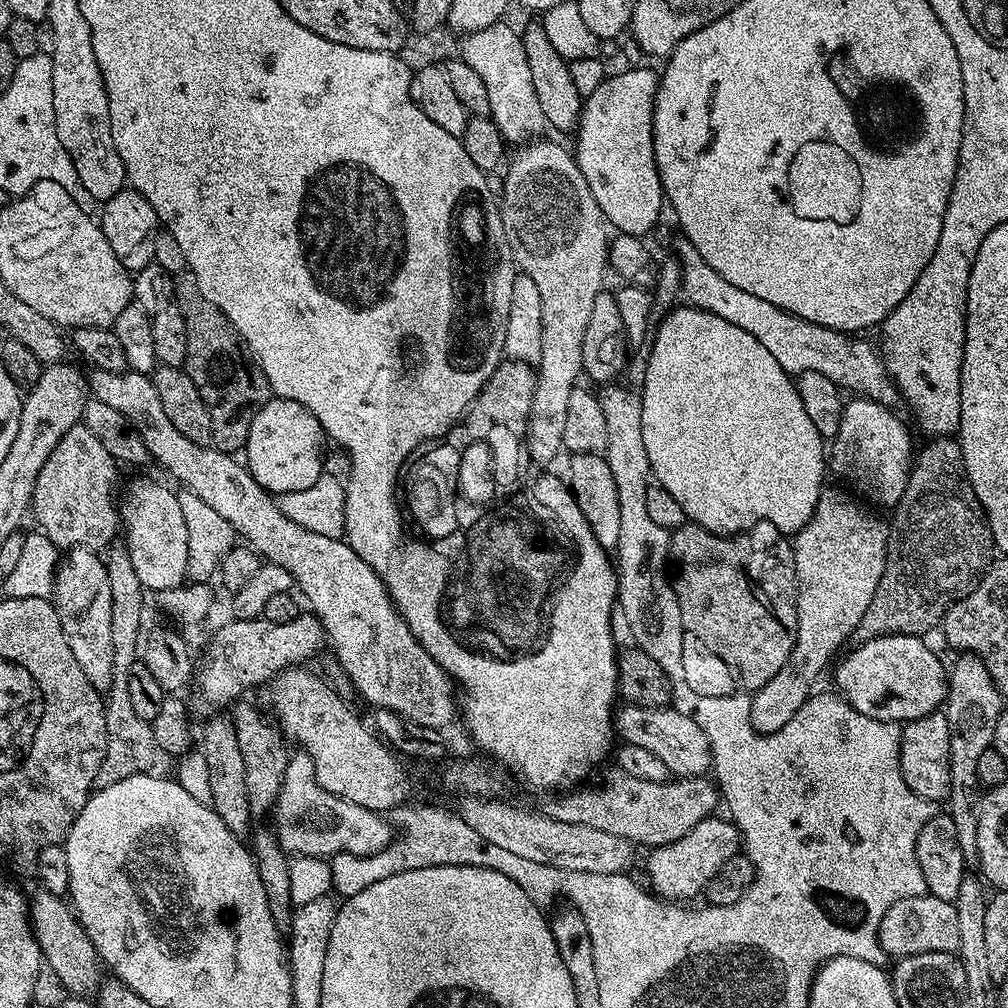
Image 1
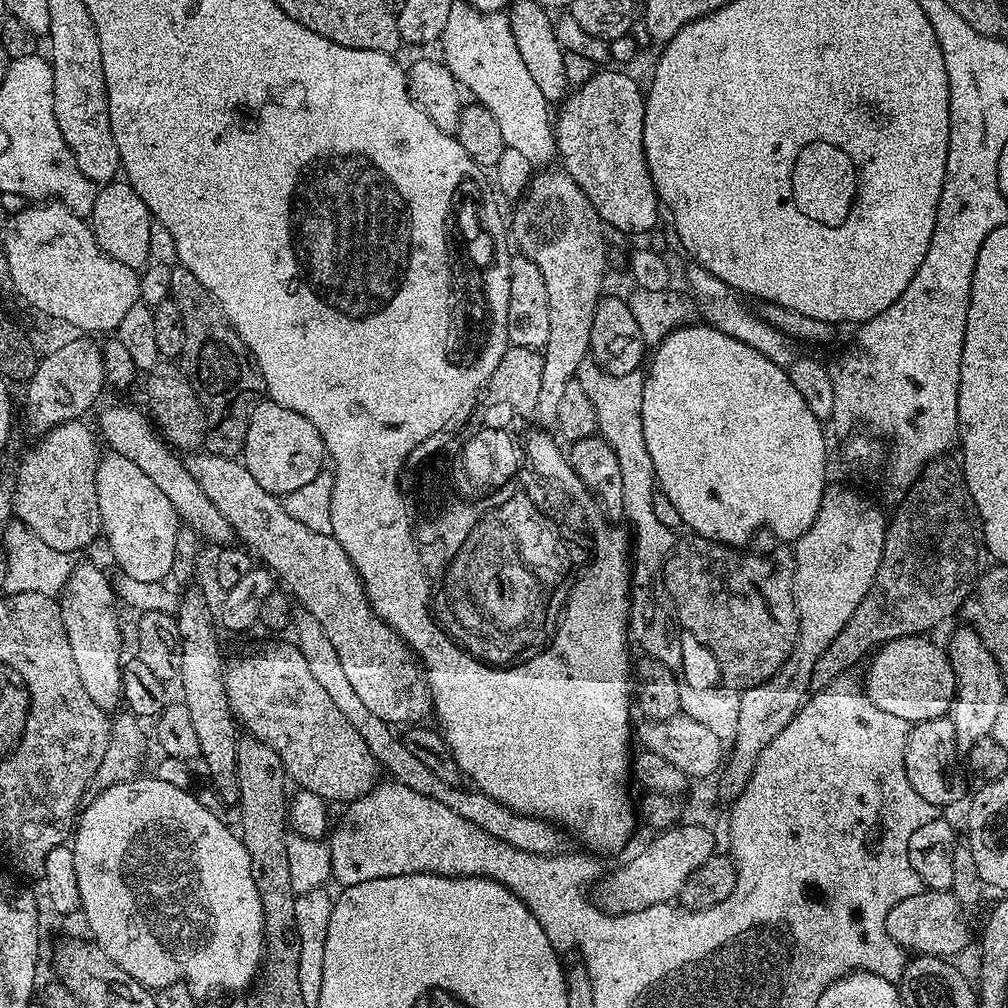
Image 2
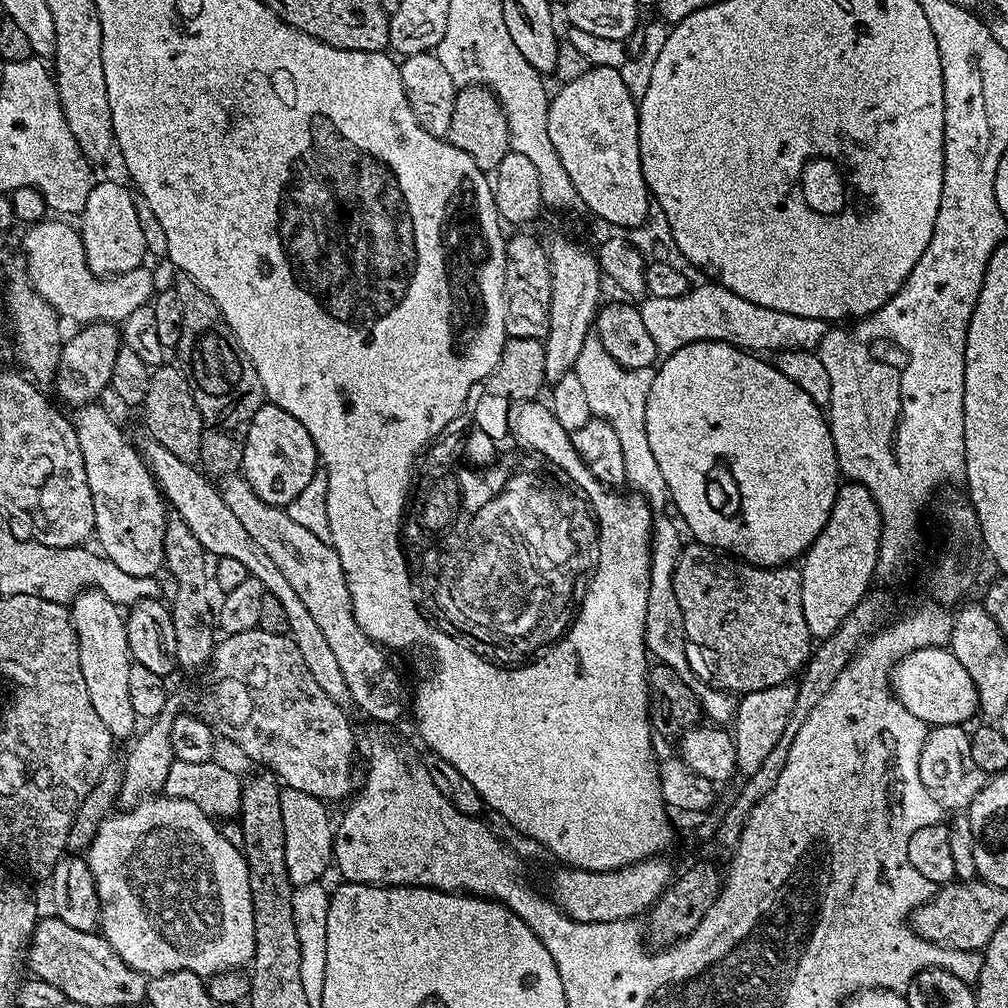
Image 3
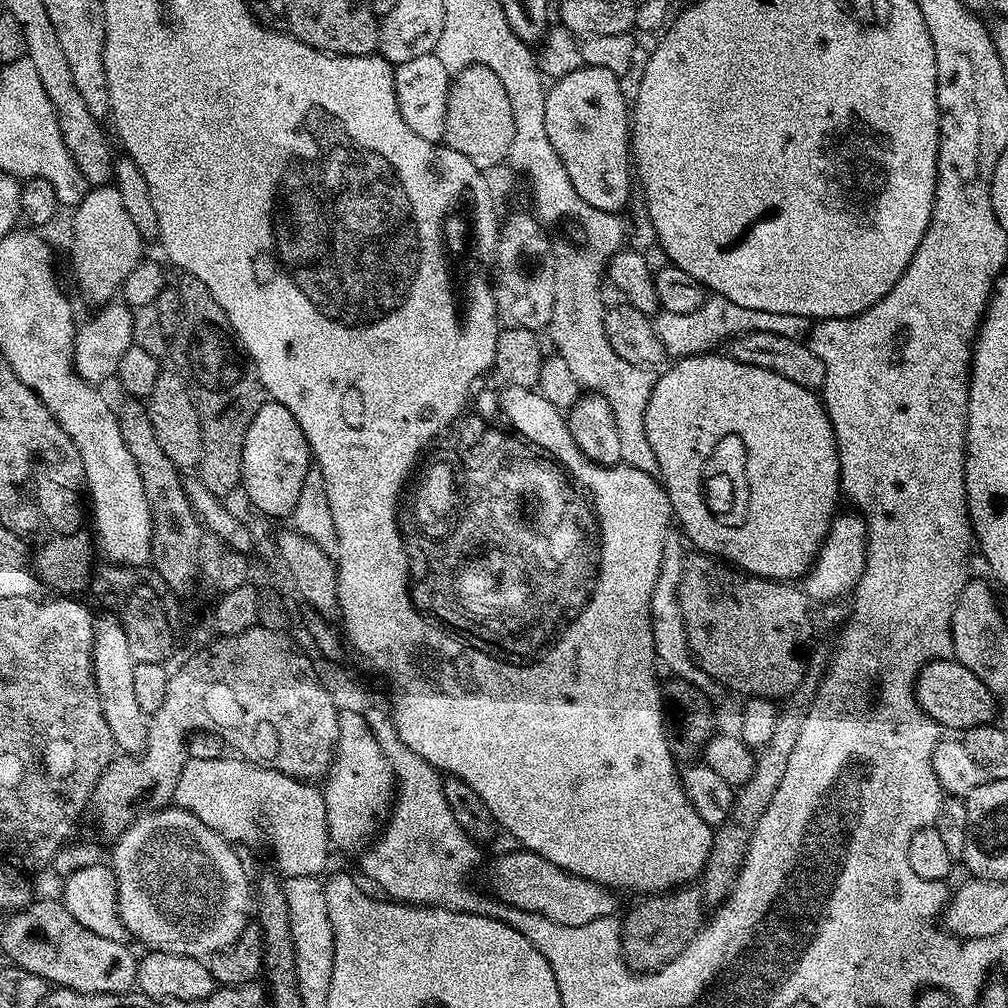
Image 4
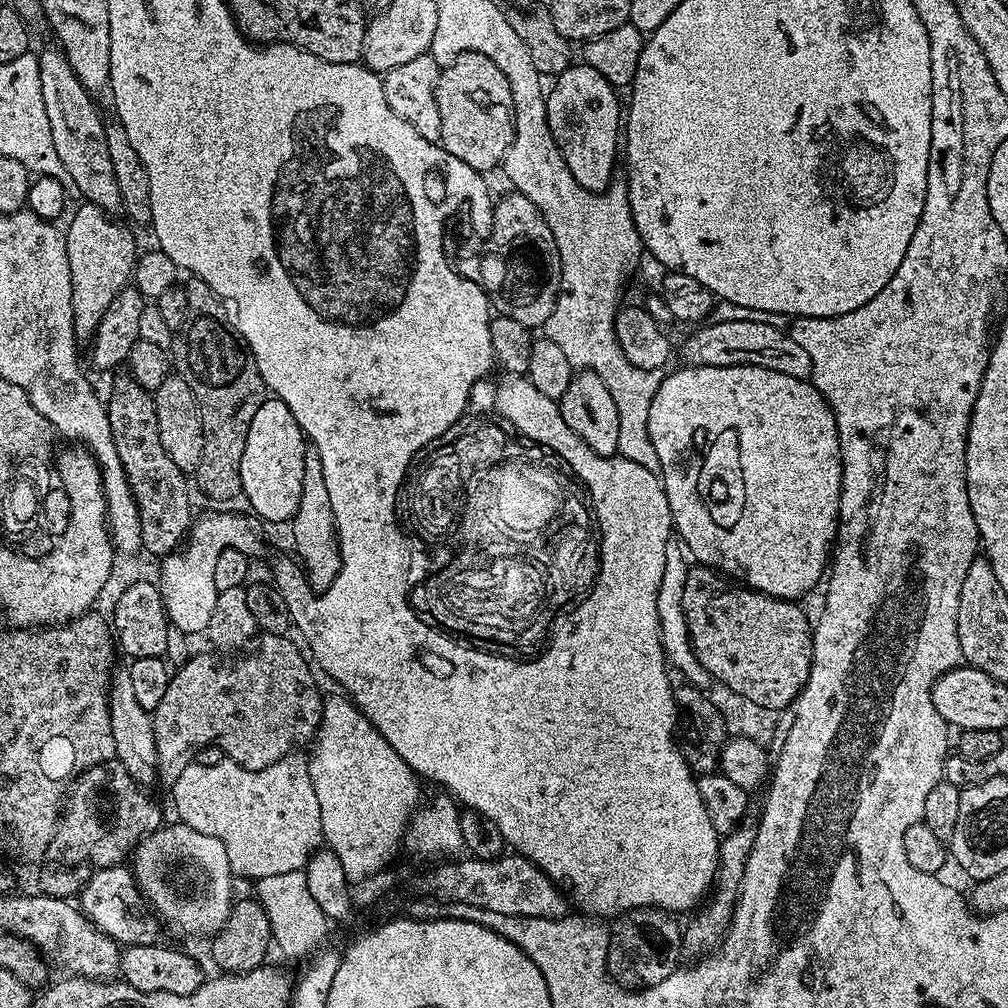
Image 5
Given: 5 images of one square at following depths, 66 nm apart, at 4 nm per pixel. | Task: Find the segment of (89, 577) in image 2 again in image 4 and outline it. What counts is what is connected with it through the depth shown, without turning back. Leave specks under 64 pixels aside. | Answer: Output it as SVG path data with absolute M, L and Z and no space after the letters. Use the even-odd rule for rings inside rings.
M97 615L94 620L92 669L96 679L98 702L104 711L106 726L110 726L113 745L124 754L143 752L148 737L149 713L144 712L142 706L138 706L138 694L134 691L136 664L136 660L130 654L130 646L126 646L126 630L120 622L119 615Z

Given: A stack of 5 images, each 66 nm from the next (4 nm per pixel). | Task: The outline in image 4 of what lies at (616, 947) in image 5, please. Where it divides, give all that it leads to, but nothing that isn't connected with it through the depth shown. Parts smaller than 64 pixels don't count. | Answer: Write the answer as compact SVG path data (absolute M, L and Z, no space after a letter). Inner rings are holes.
M696 886L673 888L670 894L652 894L641 900L644 901L629 910L628 917L623 917L620 933L621 950L624 961L630 969L638 973L655 973L657 970L665 968L670 962L674 962L674 958L678 958L678 954L682 954L682 950L686 950L686 946L705 923L706 909L702 902L700 889Z

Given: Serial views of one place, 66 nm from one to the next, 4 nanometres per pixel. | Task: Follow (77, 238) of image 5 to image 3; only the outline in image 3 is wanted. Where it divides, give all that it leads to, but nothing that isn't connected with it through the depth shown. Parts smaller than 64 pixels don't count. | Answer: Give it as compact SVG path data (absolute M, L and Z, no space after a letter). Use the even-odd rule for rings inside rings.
M116 180L93 183L90 198L86 198L84 211L78 216L78 231L82 246L85 247L85 262L94 275L99 277L134 270L143 265L148 256L142 222L138 222L137 197L133 189L127 183L124 184L119 184Z

